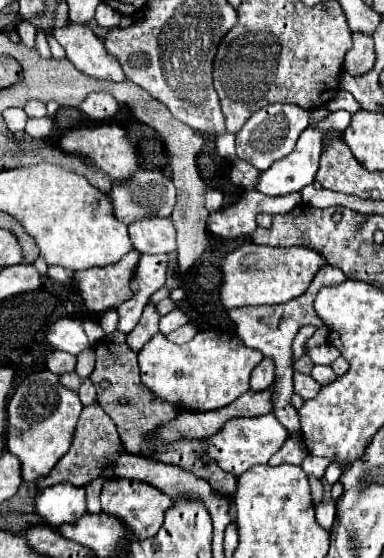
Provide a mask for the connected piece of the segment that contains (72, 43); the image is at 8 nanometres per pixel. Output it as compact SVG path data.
M74 25L56 29L54 37L64 47L66 57L86 75L108 81L124 81L124 71L120 63L110 57L104 49L104 43L94 35L88 25Z

